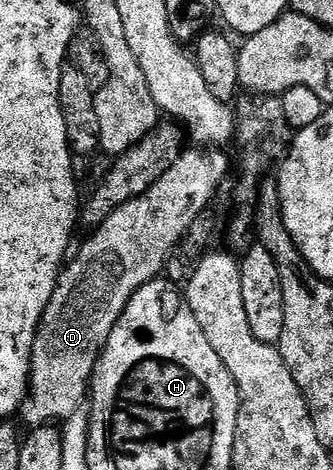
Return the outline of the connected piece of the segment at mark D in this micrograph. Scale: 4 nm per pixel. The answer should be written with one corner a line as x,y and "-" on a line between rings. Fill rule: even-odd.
195,147
184,151
177,163
173,163
173,167
169,167
169,171
165,171
165,175
161,175
161,179
157,179
157,183
153,183
145,195
119,205
113,215
94,226
92,233
95,234
80,247
75,261
73,257
66,262
35,336
32,383
21,410
21,417
28,421
29,426
63,423
84,408
89,397
89,386
95,376
95,364
99,362
105,343
109,343
109,335
113,335
113,327
117,327
117,319
121,319
129,299
137,290
145,287
145,283
156,280
166,270
167,262
172,260
174,254
171,252
174,249
176,252
182,246
185,231
193,227
193,219
208,212
207,204
214,197
215,188
223,177
219,161
211,153
214,152
200,151

